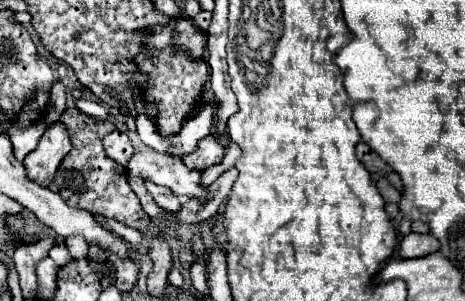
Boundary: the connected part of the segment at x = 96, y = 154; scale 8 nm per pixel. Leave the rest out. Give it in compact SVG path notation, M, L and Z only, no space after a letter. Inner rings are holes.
M69 108L61 114L61 122L67 126L73 148L71 152L63 158L61 166L57 168L55 174L55 184L59 188L61 198L71 206L71 208L85 208L93 214L99 214L103 218L111 218L117 220L129 228L141 230L145 232L151 224L151 218L145 214L145 210L141 208L139 198L135 196L135 192L129 186L127 180L127 168L123 168L121 164L117 164L115 160L111 160L105 154L105 148L101 144L103 136L115 130L113 120L105 120L99 122L87 114L83 114L77 108Z

